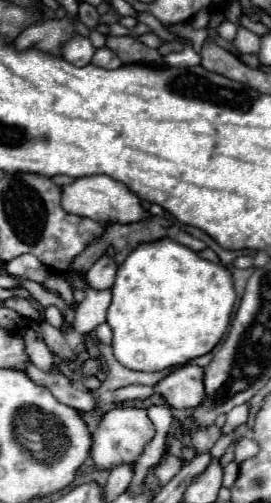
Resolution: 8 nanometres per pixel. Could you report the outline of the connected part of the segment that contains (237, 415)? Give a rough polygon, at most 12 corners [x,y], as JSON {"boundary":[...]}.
{"boundary":[[249,402],[233,408],[221,434],[231,434],[249,418]]}

